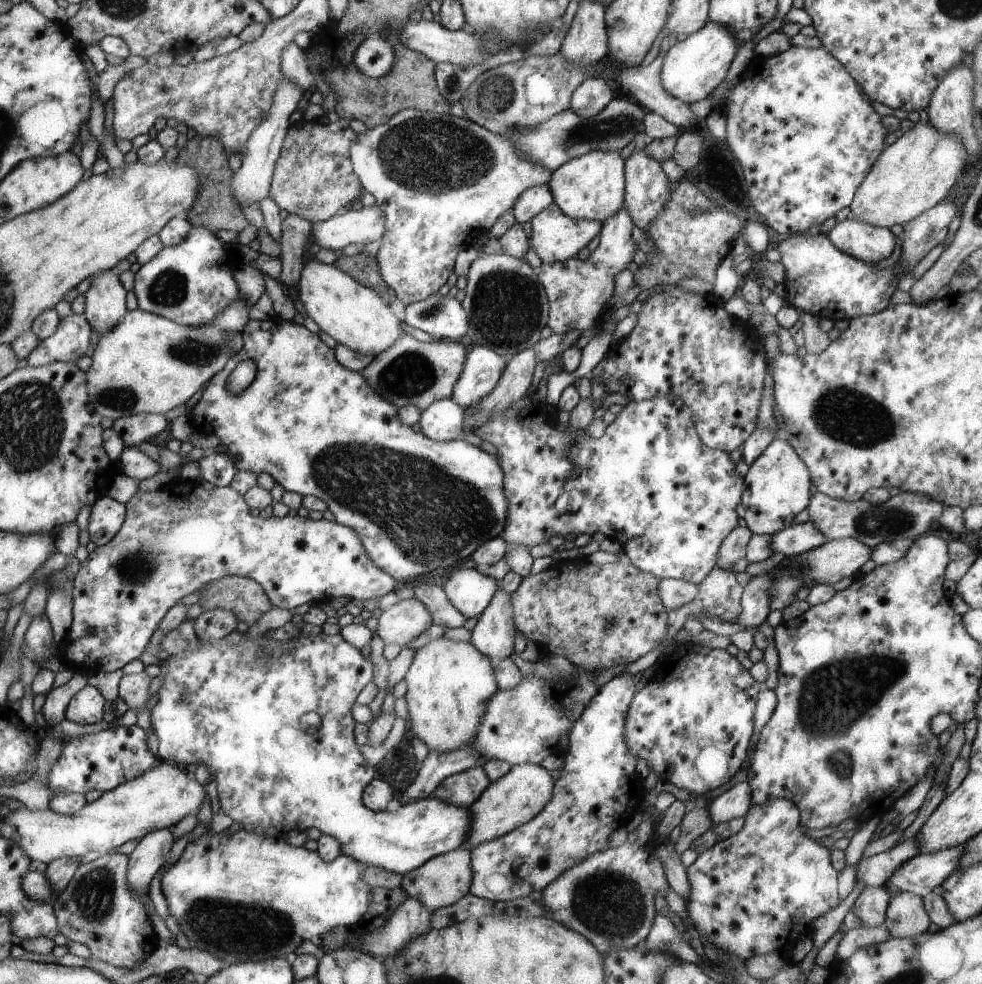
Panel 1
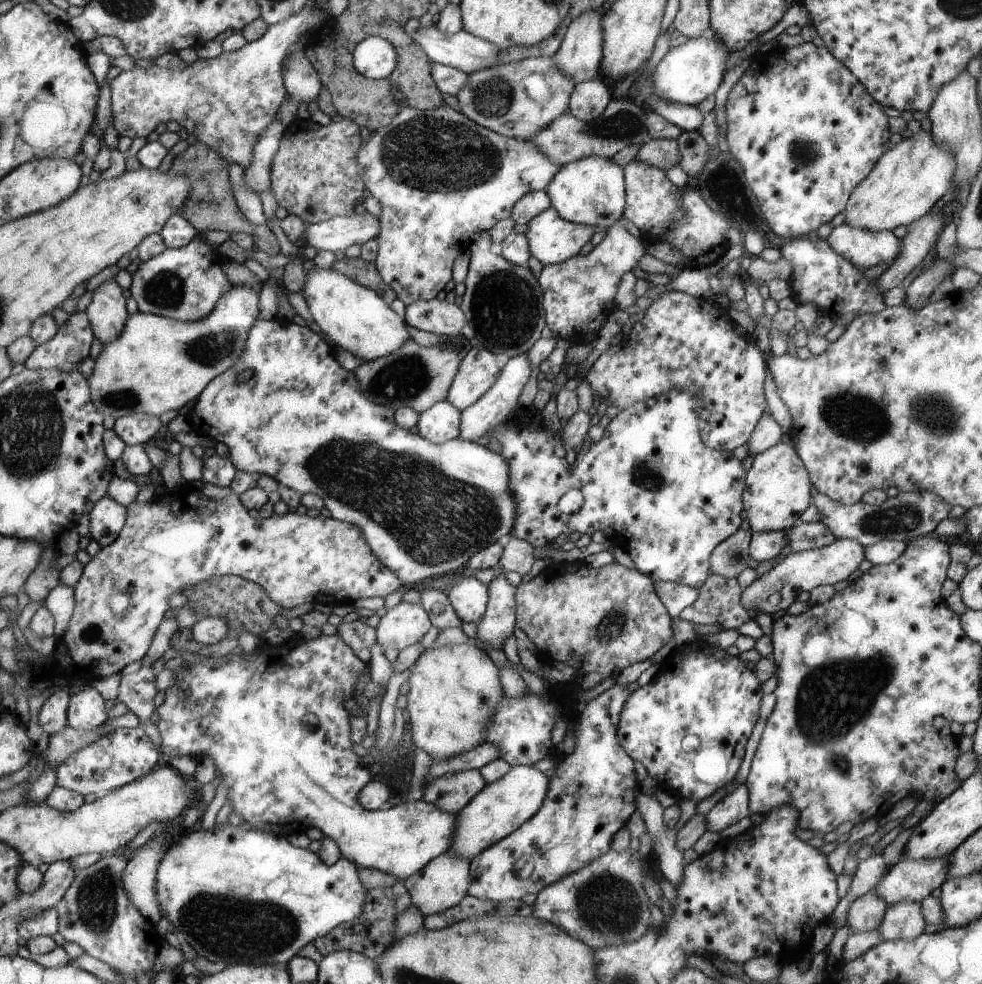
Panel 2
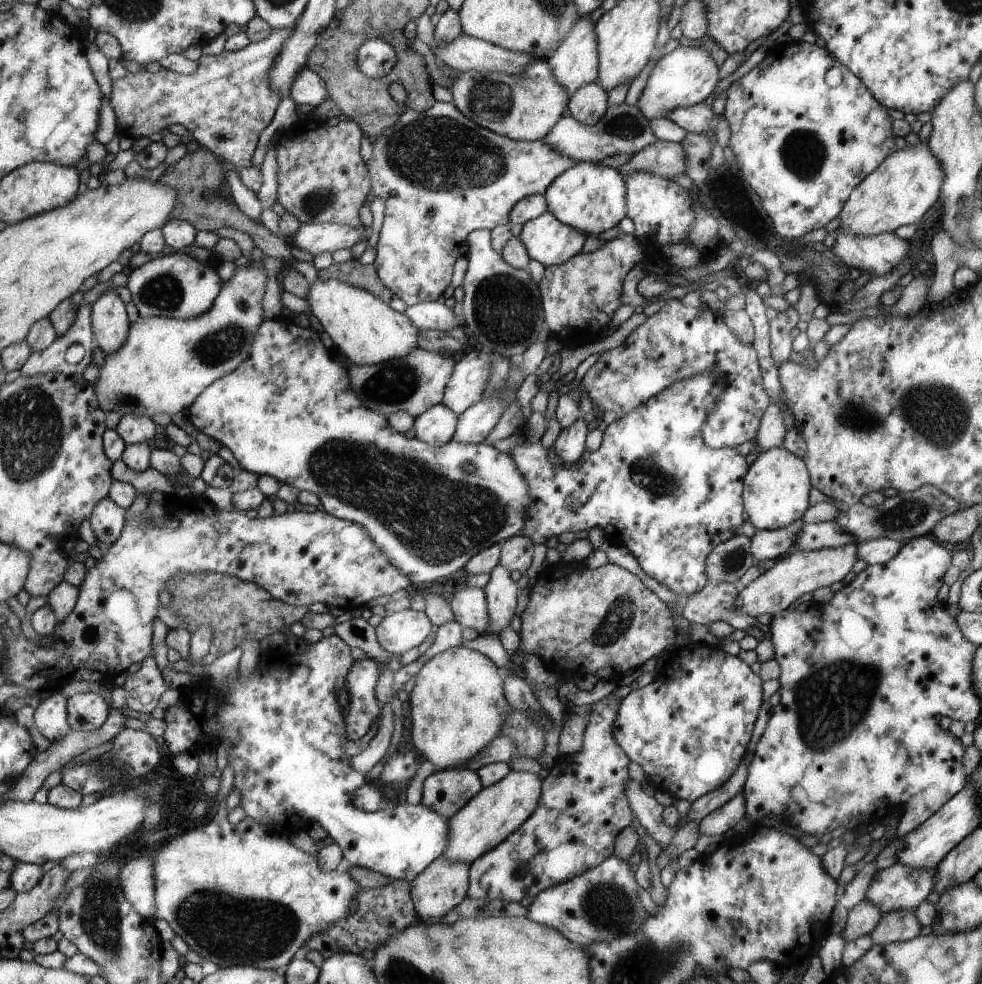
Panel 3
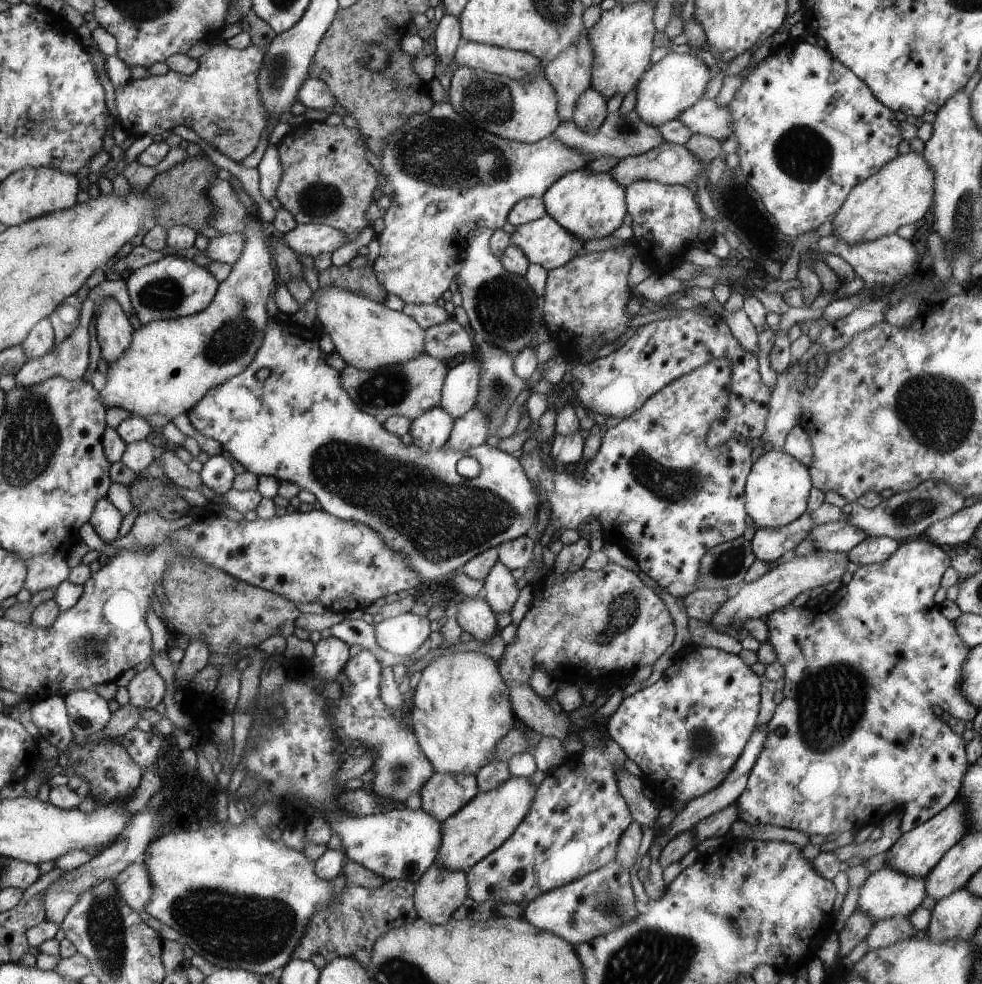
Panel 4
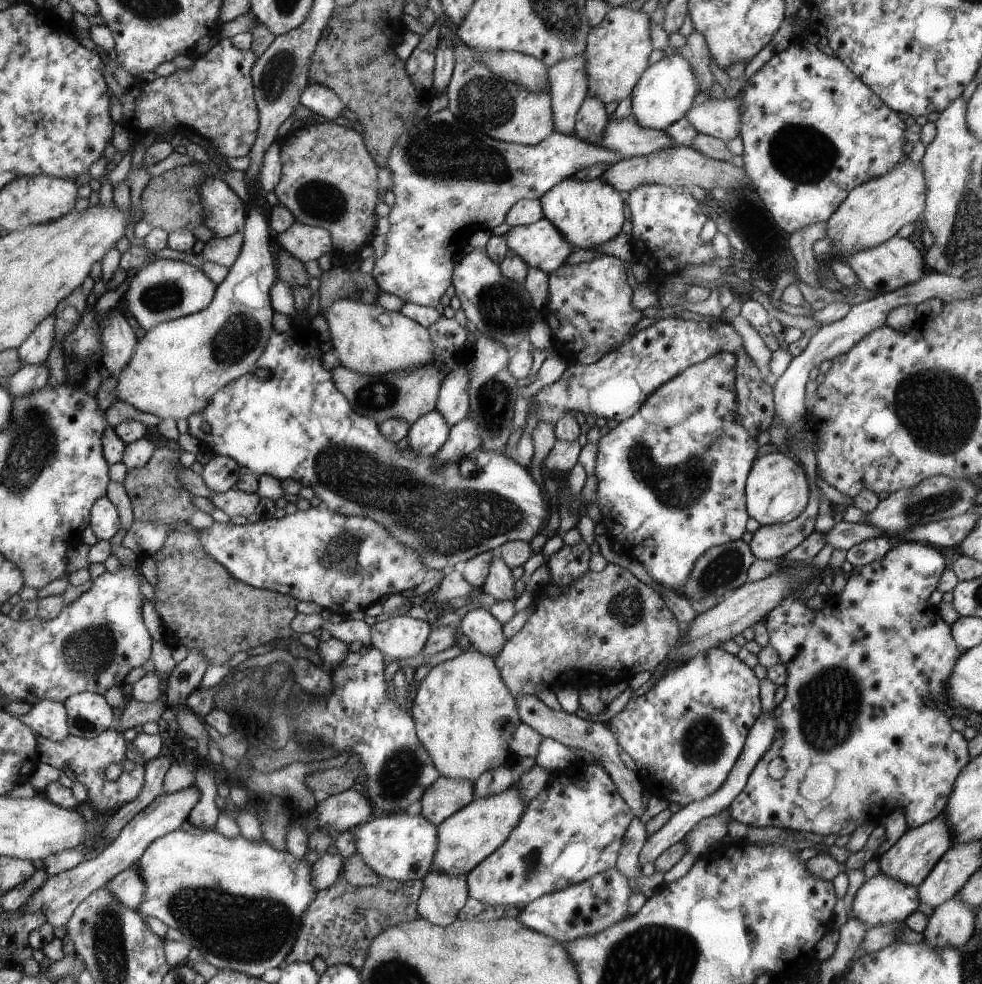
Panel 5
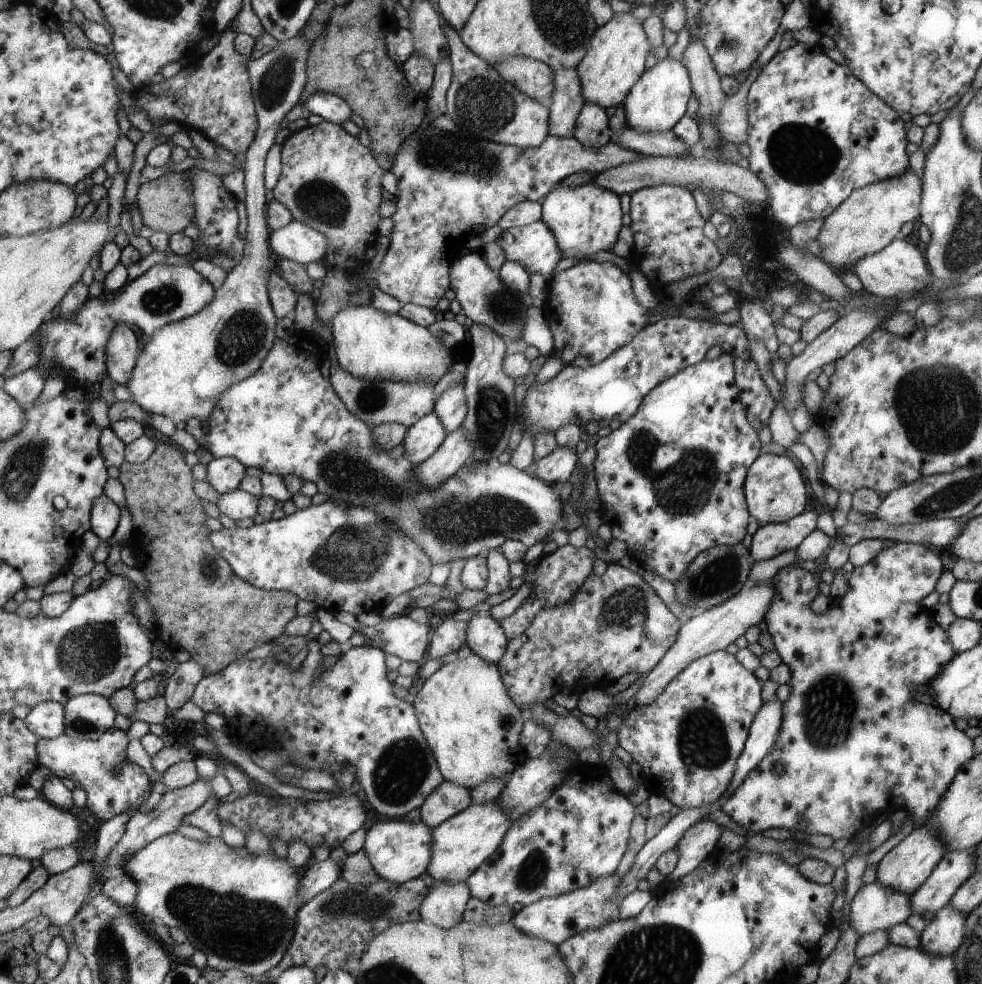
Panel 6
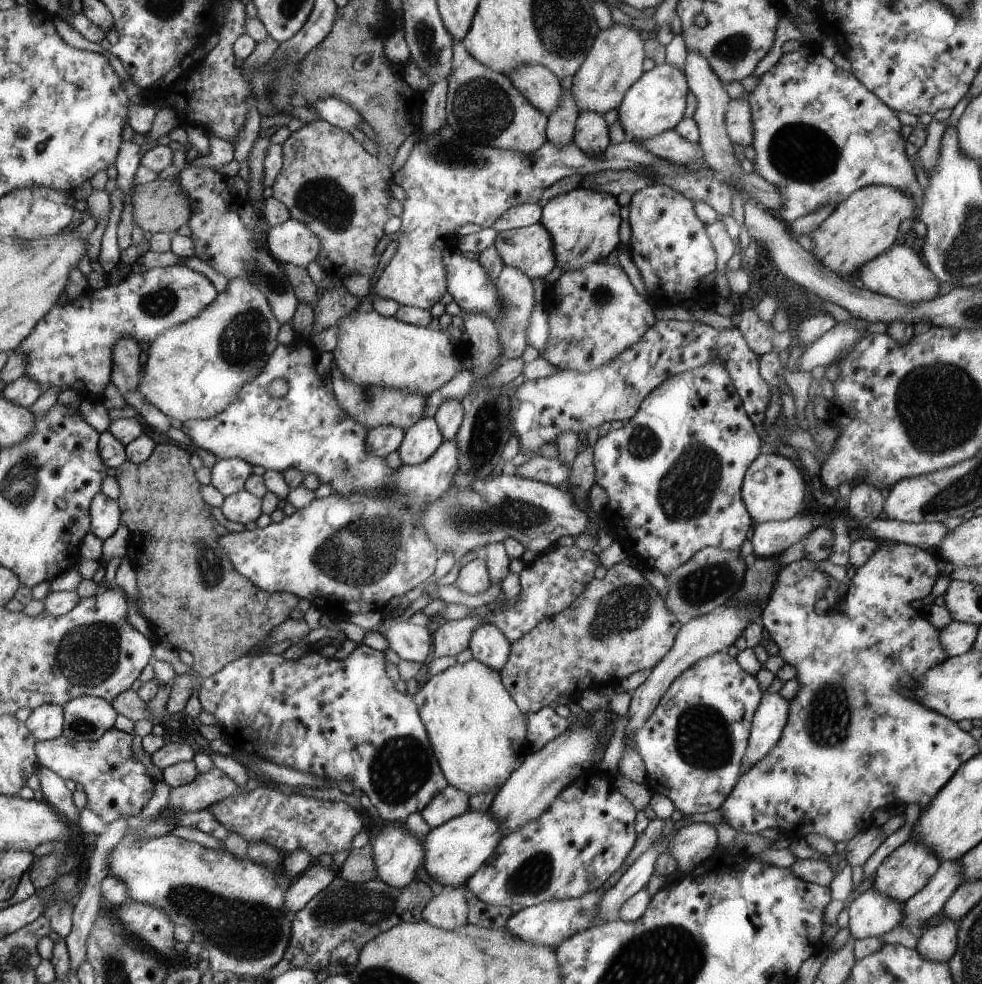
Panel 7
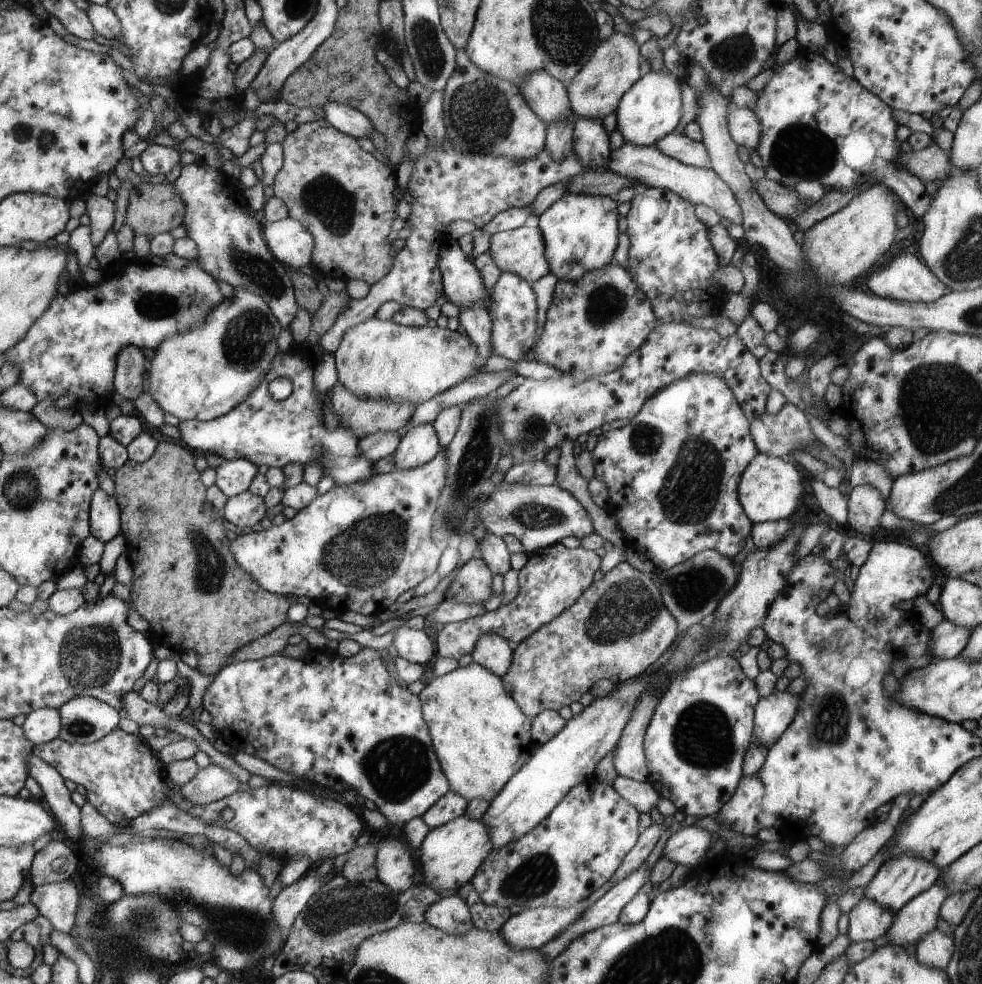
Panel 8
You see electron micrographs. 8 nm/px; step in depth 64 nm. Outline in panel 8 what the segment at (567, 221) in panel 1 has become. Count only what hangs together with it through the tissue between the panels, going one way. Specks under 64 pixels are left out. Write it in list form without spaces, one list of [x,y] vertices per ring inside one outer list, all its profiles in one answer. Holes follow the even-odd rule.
[[[531,222],[513,230],[492,234],[487,252],[501,272],[517,274],[531,283],[551,269],[544,248],[544,235]]]

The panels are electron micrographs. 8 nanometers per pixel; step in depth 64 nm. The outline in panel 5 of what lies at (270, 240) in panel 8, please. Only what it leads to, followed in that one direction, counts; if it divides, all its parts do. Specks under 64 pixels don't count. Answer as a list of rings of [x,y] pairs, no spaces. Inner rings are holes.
[[[294,221],[287,230],[275,234],[275,248],[287,250],[299,262],[317,260],[322,254],[332,253],[328,230]]]

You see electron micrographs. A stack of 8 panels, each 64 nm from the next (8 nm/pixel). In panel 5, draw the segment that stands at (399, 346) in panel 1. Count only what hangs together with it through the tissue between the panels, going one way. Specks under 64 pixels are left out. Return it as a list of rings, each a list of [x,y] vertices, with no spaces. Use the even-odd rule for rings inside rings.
[[[437,361],[429,362],[427,366],[420,366],[419,369],[411,369],[409,372],[387,374],[359,374],[340,364],[332,369],[332,378],[337,390],[345,395],[352,409],[358,415],[373,419],[373,422],[378,424],[380,433],[391,442],[397,443],[401,438],[407,437],[410,424],[436,408],[441,384]]]

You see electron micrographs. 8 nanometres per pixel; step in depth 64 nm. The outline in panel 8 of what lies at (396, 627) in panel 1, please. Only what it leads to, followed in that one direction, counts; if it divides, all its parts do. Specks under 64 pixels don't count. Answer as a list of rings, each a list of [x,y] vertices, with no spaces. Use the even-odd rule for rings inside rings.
[[[406,625],[395,630],[392,643],[398,656],[413,664],[425,664],[435,650],[433,642],[422,629],[411,629]]]

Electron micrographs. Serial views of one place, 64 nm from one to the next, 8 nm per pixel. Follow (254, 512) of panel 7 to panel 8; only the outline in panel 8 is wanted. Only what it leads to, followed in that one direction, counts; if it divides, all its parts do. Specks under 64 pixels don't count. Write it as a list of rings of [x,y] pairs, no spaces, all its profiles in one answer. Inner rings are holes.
[[[249,491],[237,496],[228,497],[221,508],[225,520],[239,528],[251,527],[257,524],[264,515],[268,515],[263,498]]]

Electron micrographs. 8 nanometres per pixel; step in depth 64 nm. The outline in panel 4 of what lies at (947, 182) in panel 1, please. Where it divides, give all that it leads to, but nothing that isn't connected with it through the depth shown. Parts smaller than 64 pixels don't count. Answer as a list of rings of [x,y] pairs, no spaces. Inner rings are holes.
[[[909,151],[907,154],[898,154],[883,169],[865,178],[851,190],[833,217],[831,234],[849,244],[857,244],[873,242],[895,233],[903,224],[911,224],[923,218],[935,196],[934,181],[933,169],[923,153]]]

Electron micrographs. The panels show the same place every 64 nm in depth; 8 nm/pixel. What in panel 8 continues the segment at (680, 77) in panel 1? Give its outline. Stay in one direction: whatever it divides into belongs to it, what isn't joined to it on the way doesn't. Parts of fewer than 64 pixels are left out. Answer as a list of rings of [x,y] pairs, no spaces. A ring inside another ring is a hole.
[[[664,68],[661,72],[649,71],[637,81],[623,97],[615,110],[617,132],[623,142],[633,146],[651,146],[671,132],[681,118],[681,88],[679,79]]]

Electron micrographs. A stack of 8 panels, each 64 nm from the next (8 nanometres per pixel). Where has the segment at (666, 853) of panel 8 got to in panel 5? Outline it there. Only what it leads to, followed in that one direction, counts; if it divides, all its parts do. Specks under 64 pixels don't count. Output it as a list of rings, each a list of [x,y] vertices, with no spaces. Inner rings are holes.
[[[729,808],[700,820],[683,836],[685,854],[667,872],[663,873],[663,882],[670,883],[683,876],[709,846],[721,841],[727,835],[727,821],[730,819]]]

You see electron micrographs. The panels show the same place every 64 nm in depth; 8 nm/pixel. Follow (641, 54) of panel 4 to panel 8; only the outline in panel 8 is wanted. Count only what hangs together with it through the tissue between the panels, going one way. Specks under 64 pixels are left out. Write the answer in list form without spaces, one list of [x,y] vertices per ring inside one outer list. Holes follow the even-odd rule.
[[[613,32],[607,40],[599,41],[587,64],[571,81],[565,84],[570,108],[576,118],[602,120],[607,114],[615,112],[620,98],[640,80],[639,48],[632,33]]]

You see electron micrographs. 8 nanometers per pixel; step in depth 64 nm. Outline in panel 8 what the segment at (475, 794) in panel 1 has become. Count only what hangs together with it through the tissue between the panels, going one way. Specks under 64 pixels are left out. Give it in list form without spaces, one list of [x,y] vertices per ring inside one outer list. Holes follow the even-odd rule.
[[[450,788],[449,792],[429,808],[427,813],[423,813],[420,818],[429,829],[435,829],[436,826],[444,825],[446,822],[463,815],[468,806],[468,801],[460,794],[455,794]]]

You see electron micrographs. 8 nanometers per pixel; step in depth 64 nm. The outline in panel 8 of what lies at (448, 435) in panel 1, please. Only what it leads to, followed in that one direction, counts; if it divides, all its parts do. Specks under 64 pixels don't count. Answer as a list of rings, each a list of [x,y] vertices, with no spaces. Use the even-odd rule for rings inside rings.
[[[419,424],[407,430],[392,454],[395,470],[409,470],[432,461],[440,452],[432,424]]]

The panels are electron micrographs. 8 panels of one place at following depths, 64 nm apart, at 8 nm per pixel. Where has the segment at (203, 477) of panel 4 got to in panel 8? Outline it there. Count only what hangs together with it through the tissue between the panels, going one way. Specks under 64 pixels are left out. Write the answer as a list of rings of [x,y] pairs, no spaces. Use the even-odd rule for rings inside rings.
[[[245,459],[226,460],[215,470],[215,485],[227,497],[247,491],[251,480],[257,474],[255,464]]]

